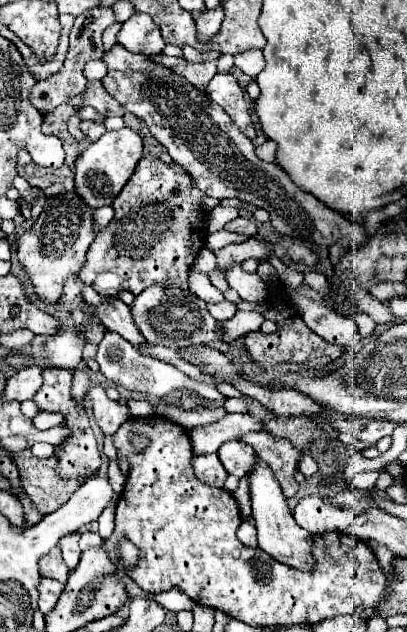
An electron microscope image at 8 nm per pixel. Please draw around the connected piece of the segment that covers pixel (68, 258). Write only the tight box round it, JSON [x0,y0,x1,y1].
[18,192,94,306]

